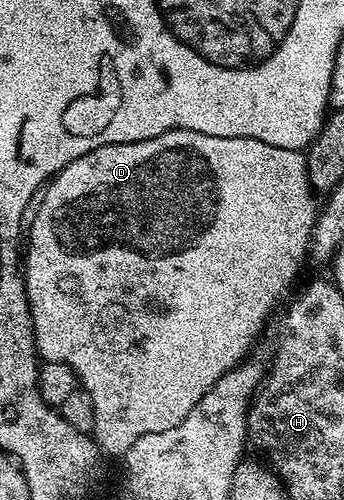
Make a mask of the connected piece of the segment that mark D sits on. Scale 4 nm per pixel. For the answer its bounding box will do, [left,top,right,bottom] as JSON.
[23,131,318,457]

